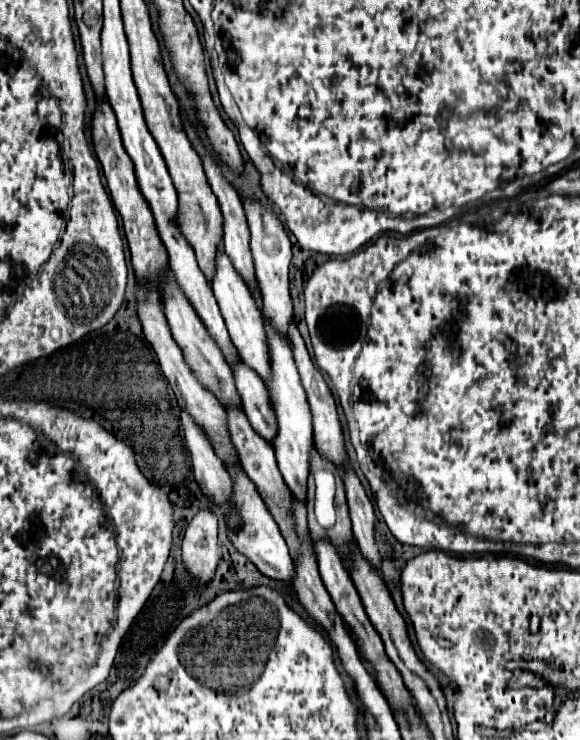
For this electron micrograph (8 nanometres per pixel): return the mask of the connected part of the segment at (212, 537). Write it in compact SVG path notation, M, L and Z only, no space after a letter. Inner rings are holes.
M200 509L186 527L182 541L182 561L186 571L200 583L208 583L218 565L218 517L210 509Z

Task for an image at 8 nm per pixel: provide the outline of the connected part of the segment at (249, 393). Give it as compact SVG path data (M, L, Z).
M236 357L230 369L234 375L236 391L242 399L244 413L248 413L248 421L252 421L252 427L266 441L270 441L276 435L276 417L272 417L272 409L268 409L268 397L264 397L264 381L240 357Z

